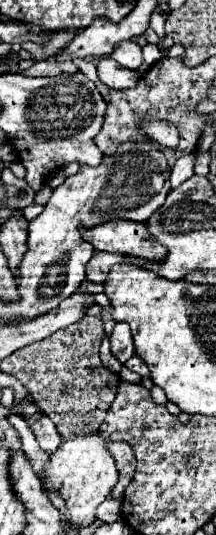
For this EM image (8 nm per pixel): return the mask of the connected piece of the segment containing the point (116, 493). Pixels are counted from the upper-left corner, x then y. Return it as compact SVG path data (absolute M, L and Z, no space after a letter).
M108 443L106 445L108 453L114 457L116 461L116 469L118 469L118 483L114 485L112 489L112 499L122 499L124 495L124 489L128 487L128 483L132 481L134 477L134 469L136 469L136 459L134 459L134 453L132 449L128 447L128 443Z

